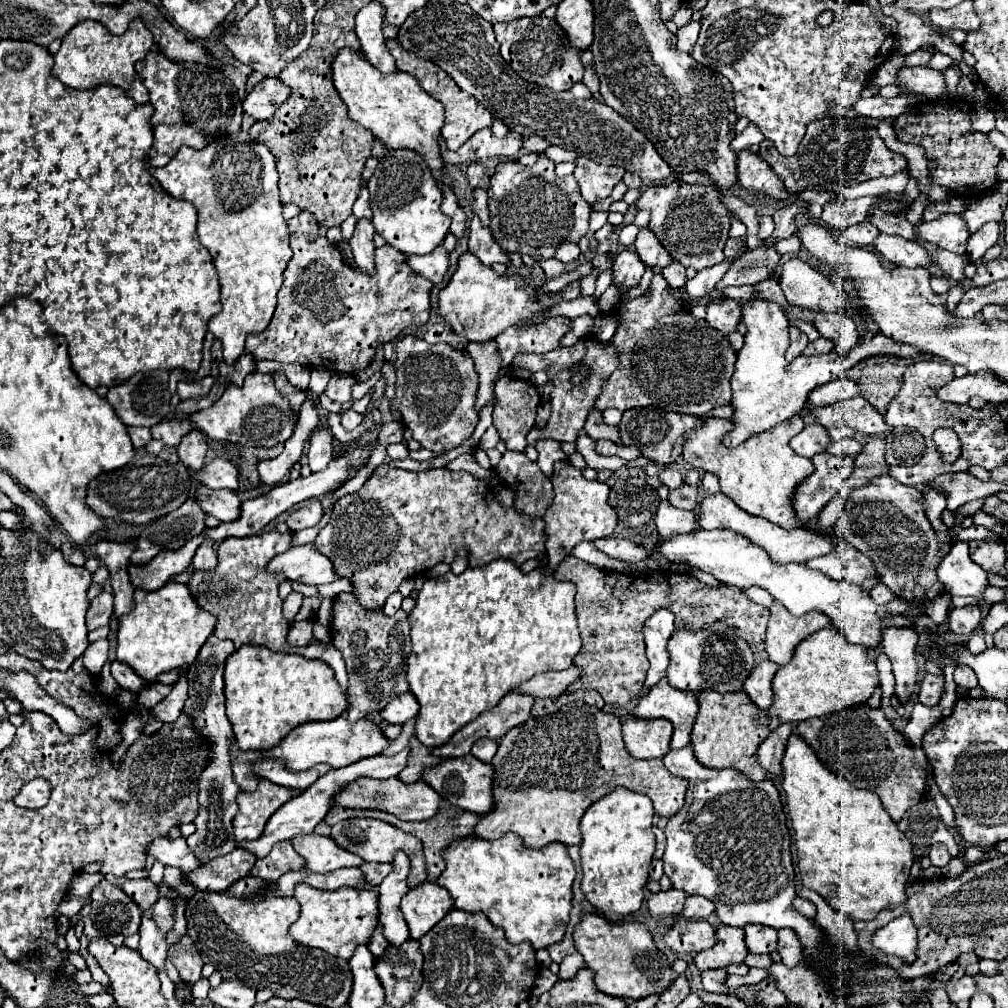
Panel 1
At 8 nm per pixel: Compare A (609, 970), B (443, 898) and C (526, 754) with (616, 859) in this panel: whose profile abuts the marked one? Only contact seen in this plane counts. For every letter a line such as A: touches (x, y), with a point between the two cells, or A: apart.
A: touches (607, 919)
B: apart
C: touches (604, 796)

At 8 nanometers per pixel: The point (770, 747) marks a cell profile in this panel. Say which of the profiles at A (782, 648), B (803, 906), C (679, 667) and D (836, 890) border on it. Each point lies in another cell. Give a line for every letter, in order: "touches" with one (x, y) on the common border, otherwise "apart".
A: apart
B: apart
C: apart
D: touches (784, 753)

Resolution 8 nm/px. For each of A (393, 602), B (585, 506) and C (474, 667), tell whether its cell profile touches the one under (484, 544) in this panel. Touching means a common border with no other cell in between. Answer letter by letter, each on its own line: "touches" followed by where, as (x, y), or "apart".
A: touches (388, 596)
B: touches (545, 535)
C: touches (494, 560)

